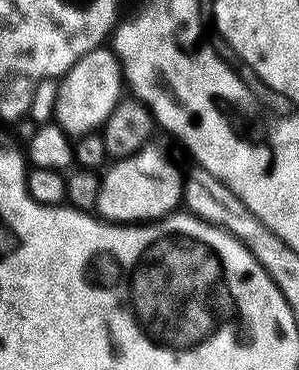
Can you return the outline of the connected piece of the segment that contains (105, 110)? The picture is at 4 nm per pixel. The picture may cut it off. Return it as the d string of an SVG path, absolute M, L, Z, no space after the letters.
M100 46L91 52L86 52L62 76L58 84L59 93L55 96L56 117L54 116L54 119L71 138L85 136L88 132L102 129L109 118L109 114L113 114L113 110L124 95L123 65L110 47Z

